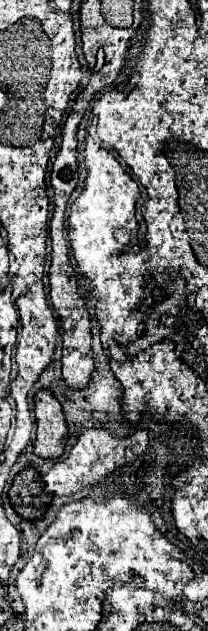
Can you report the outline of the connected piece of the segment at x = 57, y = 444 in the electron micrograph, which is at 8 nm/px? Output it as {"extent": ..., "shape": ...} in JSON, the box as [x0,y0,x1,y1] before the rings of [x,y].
{"extent":[34,388,68,458],"shape":[[[42,388],[34,396],[34,412],[38,424],[34,454],[38,454],[40,458],[58,458],[64,452],[68,434],[60,402],[50,390]]]}

